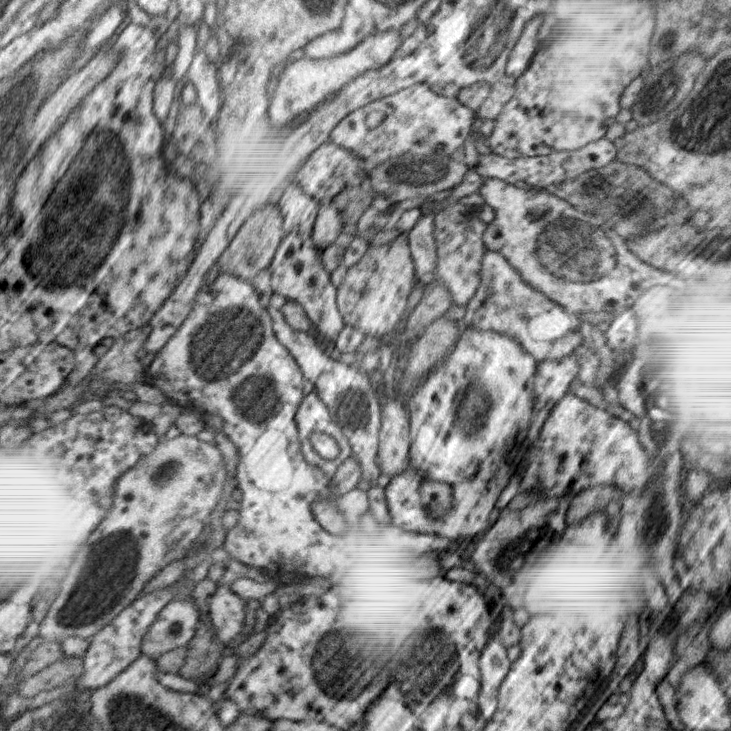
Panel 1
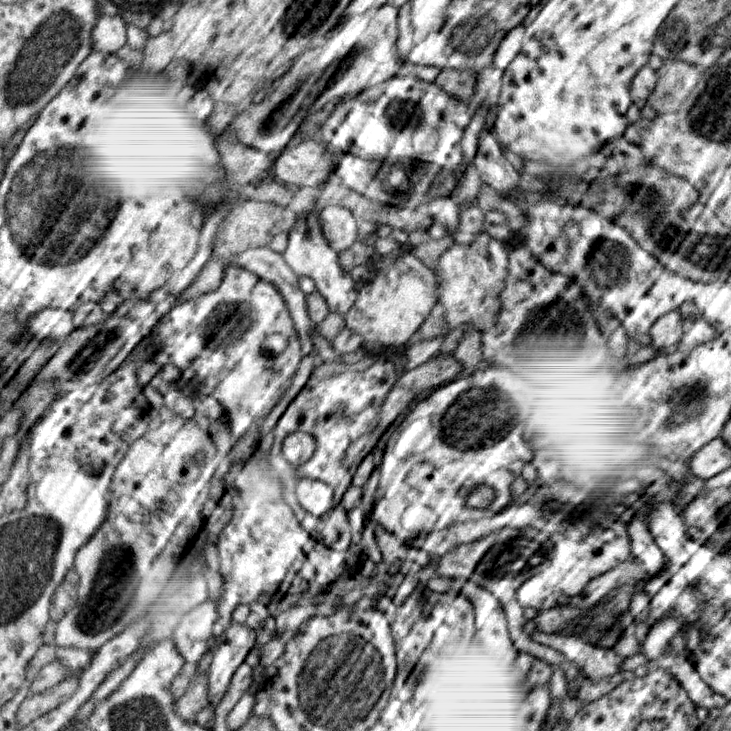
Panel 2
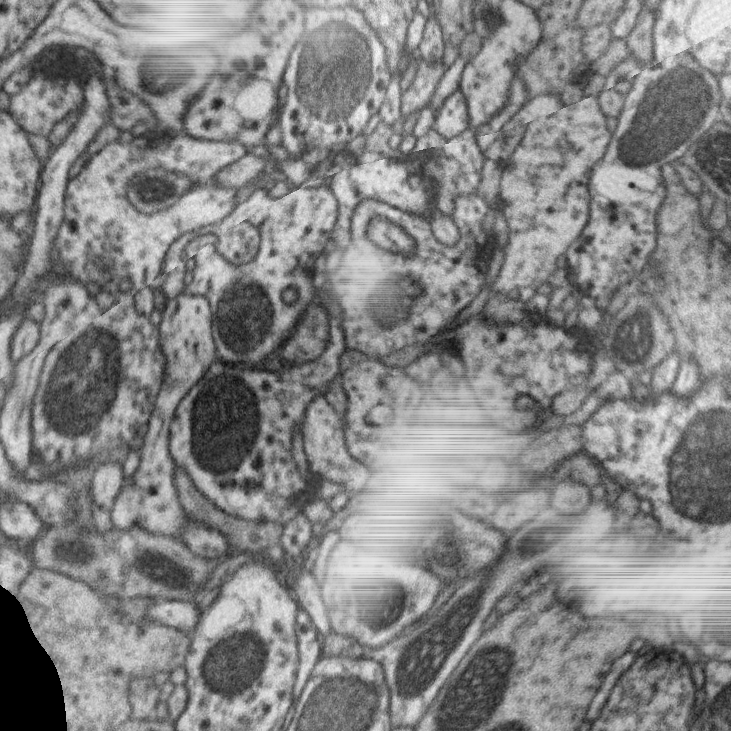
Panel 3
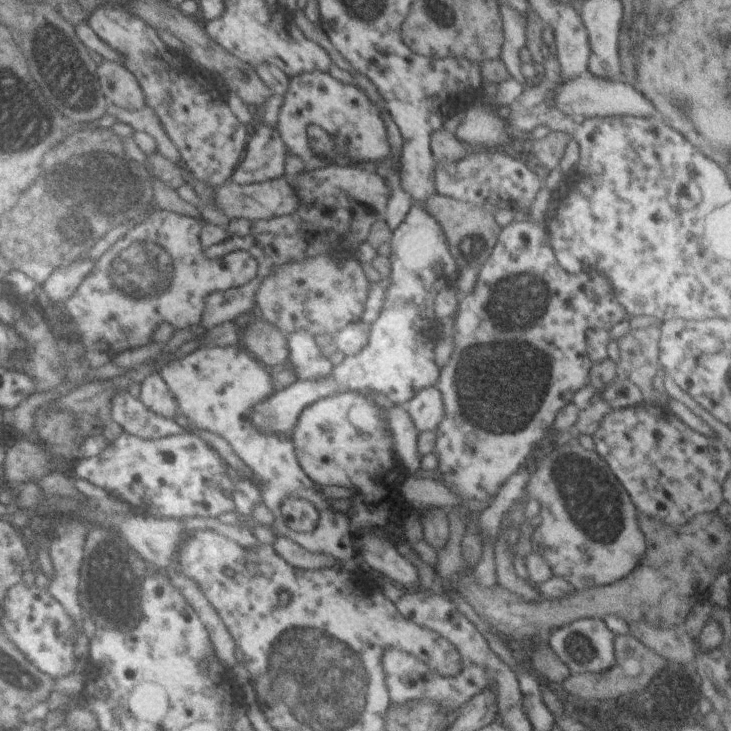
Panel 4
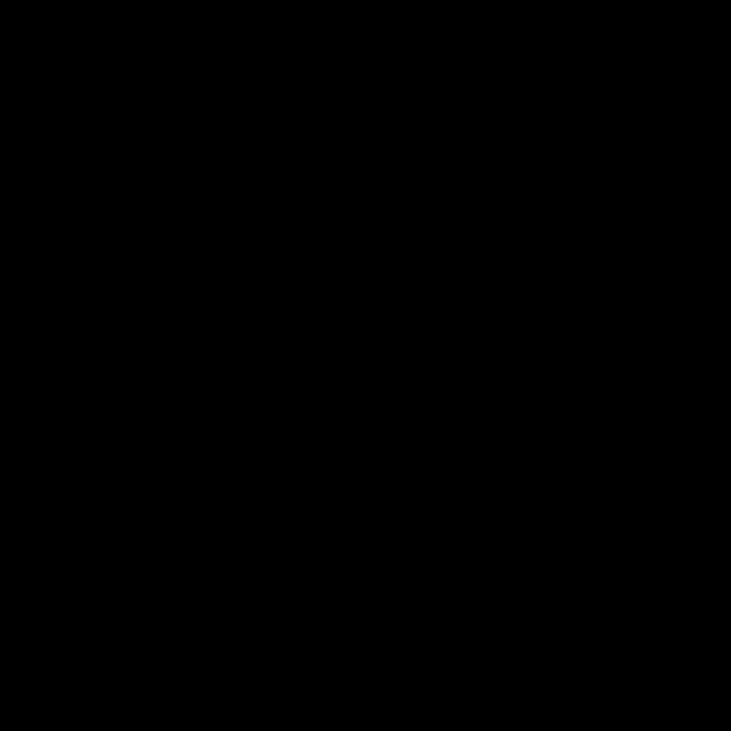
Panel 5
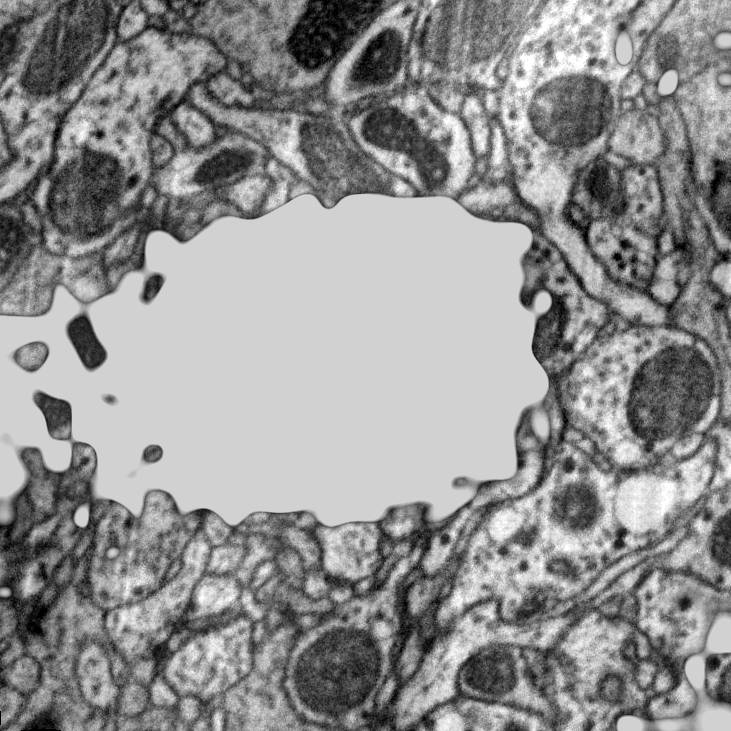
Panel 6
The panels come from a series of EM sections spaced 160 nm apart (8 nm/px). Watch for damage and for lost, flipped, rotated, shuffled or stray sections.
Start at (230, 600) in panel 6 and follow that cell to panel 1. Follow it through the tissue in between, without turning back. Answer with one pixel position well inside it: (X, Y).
(176, 627)

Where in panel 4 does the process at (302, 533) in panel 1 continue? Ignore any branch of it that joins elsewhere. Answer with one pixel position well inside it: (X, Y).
(518, 355)

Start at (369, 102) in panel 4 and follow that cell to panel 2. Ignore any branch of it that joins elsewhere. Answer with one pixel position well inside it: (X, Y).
(406, 119)

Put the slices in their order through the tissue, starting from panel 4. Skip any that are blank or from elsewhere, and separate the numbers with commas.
4, 1, 2, 3, 6

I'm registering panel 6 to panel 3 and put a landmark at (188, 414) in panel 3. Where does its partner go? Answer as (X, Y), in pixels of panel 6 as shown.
(566, 342)

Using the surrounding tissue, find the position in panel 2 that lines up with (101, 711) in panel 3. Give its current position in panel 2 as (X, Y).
(717, 94)

